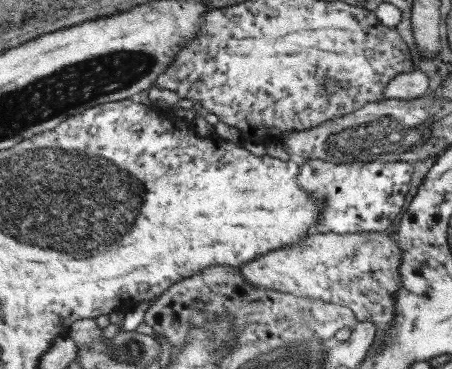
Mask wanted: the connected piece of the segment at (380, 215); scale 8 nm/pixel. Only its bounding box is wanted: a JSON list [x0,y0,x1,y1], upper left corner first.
[299,159,411,235]

